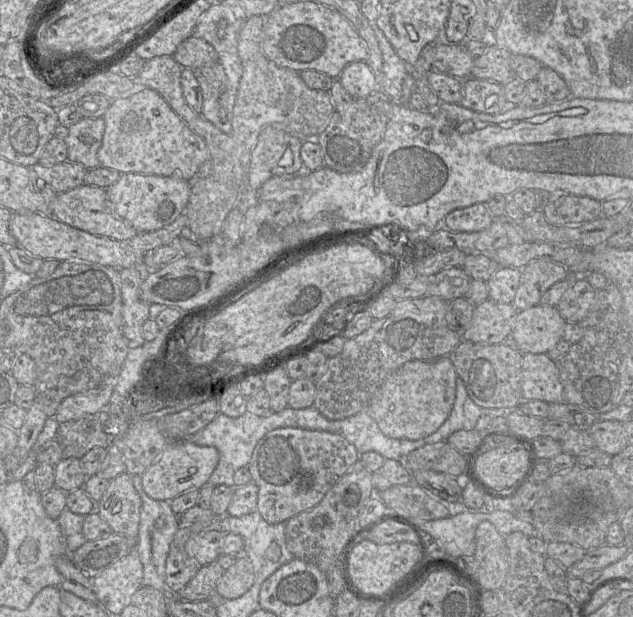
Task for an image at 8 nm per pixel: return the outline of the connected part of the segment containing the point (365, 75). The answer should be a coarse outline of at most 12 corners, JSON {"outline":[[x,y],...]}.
{"outline":[[366,61],[348,64],[337,78],[348,94],[365,98],[377,90]]}

